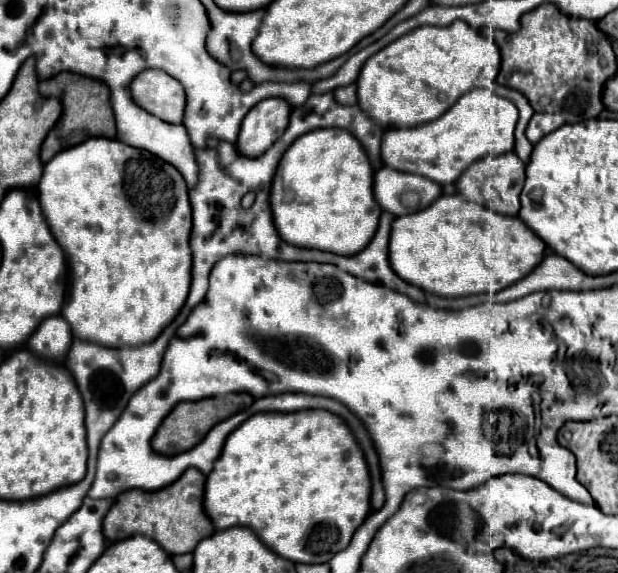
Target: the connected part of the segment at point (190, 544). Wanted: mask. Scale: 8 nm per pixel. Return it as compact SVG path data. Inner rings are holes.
M188 468L172 486L162 490L144 492L144 490L128 490L120 494L104 518L104 536L108 542L118 542L130 536L146 536L154 538L170 556L188 554L196 548L196 544L214 534L214 526L204 514L204 480L206 476L196 468Z

